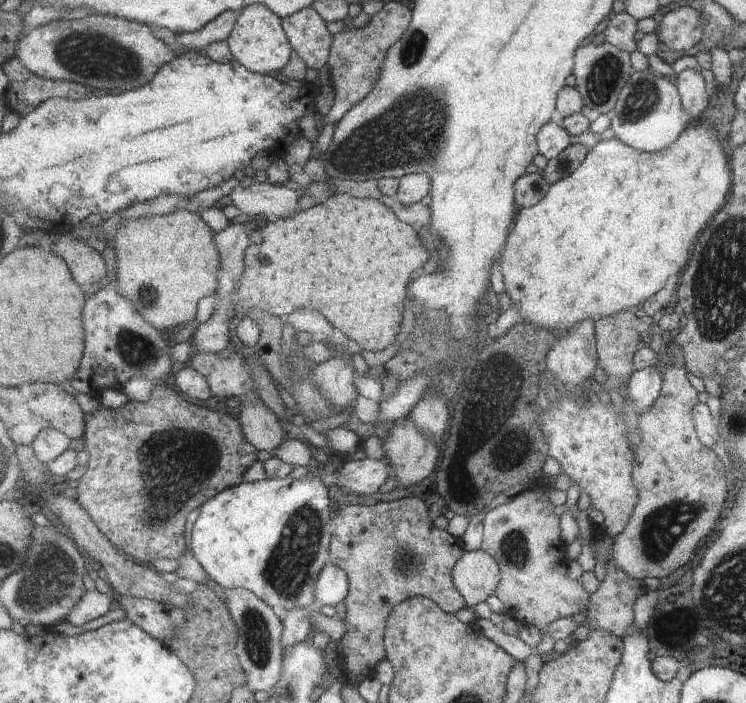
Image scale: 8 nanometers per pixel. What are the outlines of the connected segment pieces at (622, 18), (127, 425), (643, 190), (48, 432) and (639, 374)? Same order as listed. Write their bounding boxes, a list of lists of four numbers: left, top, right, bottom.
[[603,12,637,54],[75,381,259,563],[500,120,730,332],[31,428,71,465],[625,366,662,412]]

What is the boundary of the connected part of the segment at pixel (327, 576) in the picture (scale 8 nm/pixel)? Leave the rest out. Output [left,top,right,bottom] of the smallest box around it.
[315,560,351,608]

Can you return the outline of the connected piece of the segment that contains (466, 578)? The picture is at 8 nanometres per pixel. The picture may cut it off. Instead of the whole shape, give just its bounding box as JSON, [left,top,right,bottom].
[455,549,502,607]

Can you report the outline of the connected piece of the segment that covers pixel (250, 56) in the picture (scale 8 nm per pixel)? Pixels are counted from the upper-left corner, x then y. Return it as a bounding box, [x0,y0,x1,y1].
[227,4,294,75]

